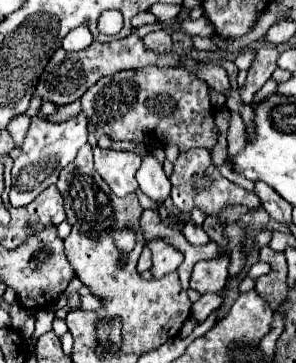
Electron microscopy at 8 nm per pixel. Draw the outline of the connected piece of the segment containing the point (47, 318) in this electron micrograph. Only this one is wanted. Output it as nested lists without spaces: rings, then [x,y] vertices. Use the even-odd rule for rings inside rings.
[[[42,310],[42,312],[36,312],[36,314],[34,314],[34,318],[36,318],[36,330],[34,330],[32,338],[34,338],[34,342],[36,342],[36,340],[38,340],[38,336],[42,336],[42,334],[44,334],[44,332],[48,332],[48,330],[52,330],[54,312],[52,312],[52,310]]]

